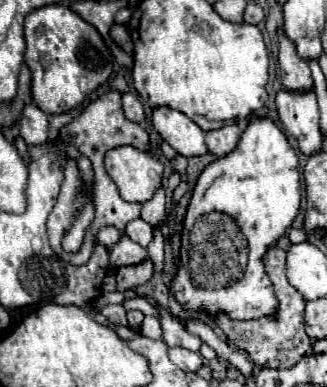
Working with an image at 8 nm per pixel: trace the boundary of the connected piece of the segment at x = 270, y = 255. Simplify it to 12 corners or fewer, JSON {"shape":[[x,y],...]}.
{"shape":[[285,250],[263,254],[279,298],[271,320],[215,314],[227,340],[261,368],[293,368],[309,350],[305,298],[285,276]]}

